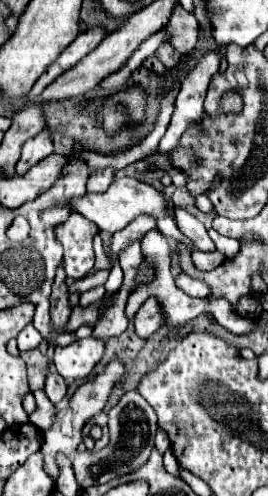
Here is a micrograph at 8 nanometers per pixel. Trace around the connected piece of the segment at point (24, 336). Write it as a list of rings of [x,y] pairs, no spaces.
[[[27,325],[19,335],[17,335],[17,345],[19,345],[19,351],[29,351],[29,349],[35,349],[39,347],[39,343],[43,341],[43,337],[39,337],[35,325]]]

